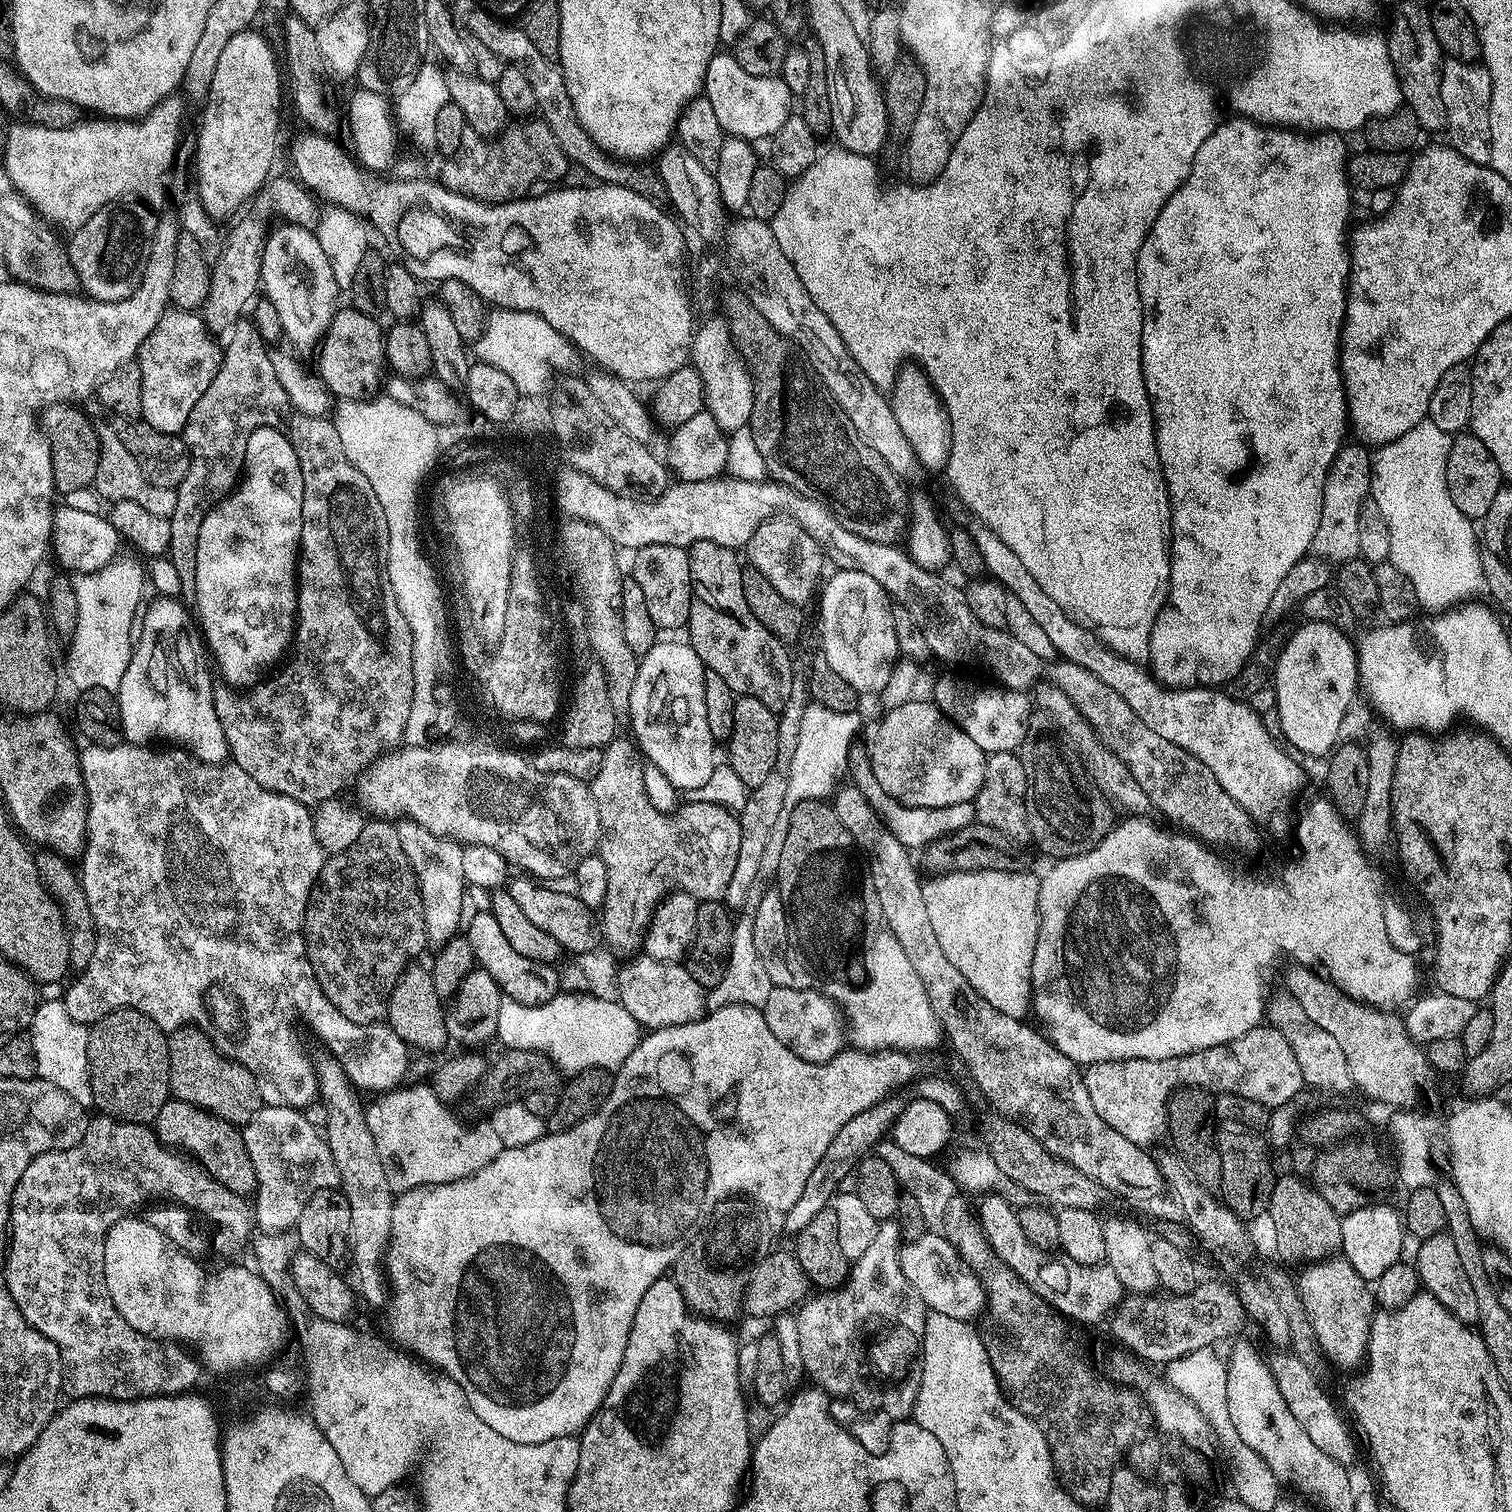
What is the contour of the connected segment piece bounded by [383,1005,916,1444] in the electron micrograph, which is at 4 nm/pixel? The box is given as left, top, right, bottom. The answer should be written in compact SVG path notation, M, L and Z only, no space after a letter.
M750 1005L714 1008L701 1020L649 1031L626 1058L620 1075L613 1079L608 1104L600 1111L600 1116L594 1117L589 1124L580 1124L576 1132L561 1134L557 1140L506 1148L498 1154L498 1158L494 1158L494 1162L482 1166L482 1170L473 1176L445 1184L423 1184L395 1197L392 1229L383 1263L386 1284L390 1289L386 1309L388 1332L393 1340L391 1343L431 1366L437 1373L458 1382L458 1386L468 1393L474 1414L478 1414L486 1426L498 1430L502 1438L510 1438L510 1442L537 1444L550 1442L550 1438L576 1436L583 1432L602 1406L614 1382L614 1374L618 1374L618 1366L622 1366L622 1354L626 1354L634 1310L638 1310L642 1294L646 1294L646 1290L650 1290L650 1286L679 1260L682 1250L692 1241L696 1228L700 1228L700 1220L708 1216L712 1204L716 1204L716 1200L720 1200L720 1196L726 1195L728 1188L732 1188L732 1192L752 1192L752 1196L760 1196L763 1204L774 1204L776 1208L790 1211L801 1197L810 1172L826 1153L838 1130L850 1118L874 1106L879 1100L888 1098L893 1089L900 1090L898 1088L915 1078L916 1064L912 1060L915 1059L907 1053L889 1050L877 1054L848 1046L832 1060L821 1064L806 1062L798 1058L794 1050L782 1046L774 1034L770 1034L763 1011Z

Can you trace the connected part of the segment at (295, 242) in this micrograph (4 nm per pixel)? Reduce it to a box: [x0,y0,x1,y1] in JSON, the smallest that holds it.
[260,222,338,352]

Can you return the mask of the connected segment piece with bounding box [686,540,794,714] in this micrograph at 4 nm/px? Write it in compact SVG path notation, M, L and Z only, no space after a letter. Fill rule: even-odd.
M699 540L688 548L688 561L692 575L692 605L690 618L686 625L687 639L705 668L714 670L726 681L726 686L737 696L753 696L758 702L766 702L770 710L777 714L790 702L792 689L792 656L789 645L783 644L758 618L754 618L754 610L746 606L746 594L742 594L742 560L735 551L726 546L718 546L718 542Z

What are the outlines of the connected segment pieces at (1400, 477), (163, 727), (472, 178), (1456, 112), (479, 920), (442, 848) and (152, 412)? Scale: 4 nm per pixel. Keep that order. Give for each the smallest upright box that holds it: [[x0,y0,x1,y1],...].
[[1370,418,1484,610],[118,598,230,764],[439,118,570,204],[1440,59,1492,165],[466,910,561,1007],[396,818,465,946],[140,339,218,436]]

